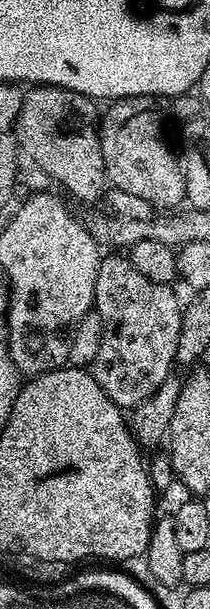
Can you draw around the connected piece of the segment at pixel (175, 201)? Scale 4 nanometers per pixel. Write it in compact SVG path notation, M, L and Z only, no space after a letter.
M131 95L127 99L118 99L116 101L110 102L109 107L104 108L103 114L99 119L99 134L101 136L101 152L103 153L103 165L105 166L105 178L108 180L112 186L118 187L119 189L125 190L127 193L131 193L135 197L143 197L143 201L147 201L155 209L161 209L161 207L173 207L169 209L177 209L186 202L187 196L185 193L185 168L181 165L181 160L179 158L178 152L175 150L171 144L165 140L165 115L167 119L167 111L161 108L162 100L155 95Z

